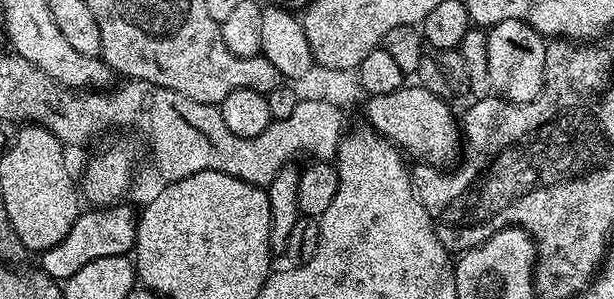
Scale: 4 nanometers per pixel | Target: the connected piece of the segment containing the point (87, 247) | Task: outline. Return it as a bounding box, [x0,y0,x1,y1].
[39,205,137,281]

